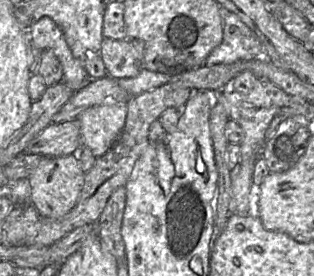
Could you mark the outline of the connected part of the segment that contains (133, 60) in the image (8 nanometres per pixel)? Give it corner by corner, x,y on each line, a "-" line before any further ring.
104,38
99,50
106,73
114,79
135,77
141,71
138,51
127,39

